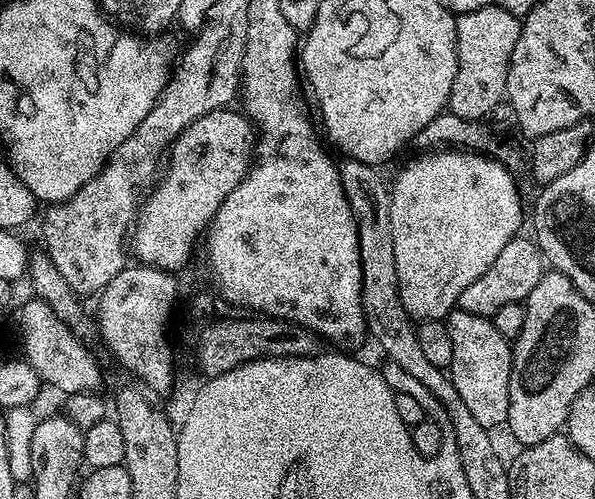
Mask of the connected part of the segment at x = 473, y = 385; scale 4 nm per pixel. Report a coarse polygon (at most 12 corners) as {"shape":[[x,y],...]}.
{"shape":[[478,314],[446,317],[450,379],[489,430],[507,425],[512,344]]}

